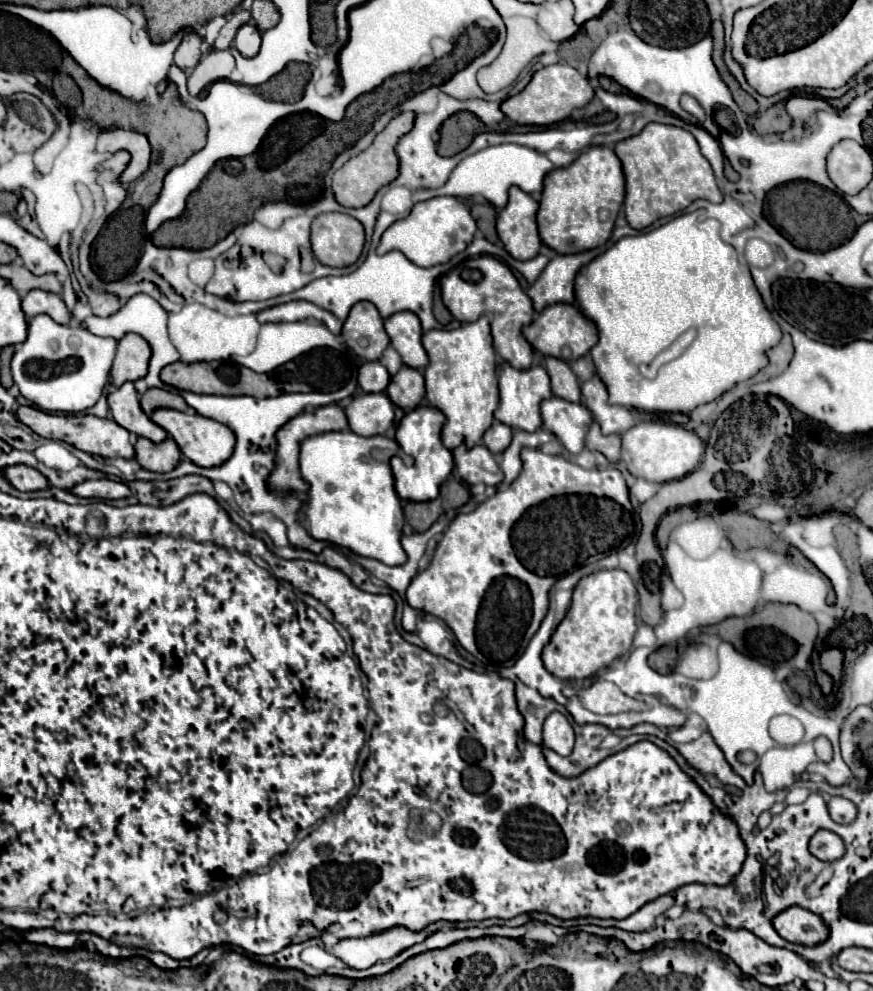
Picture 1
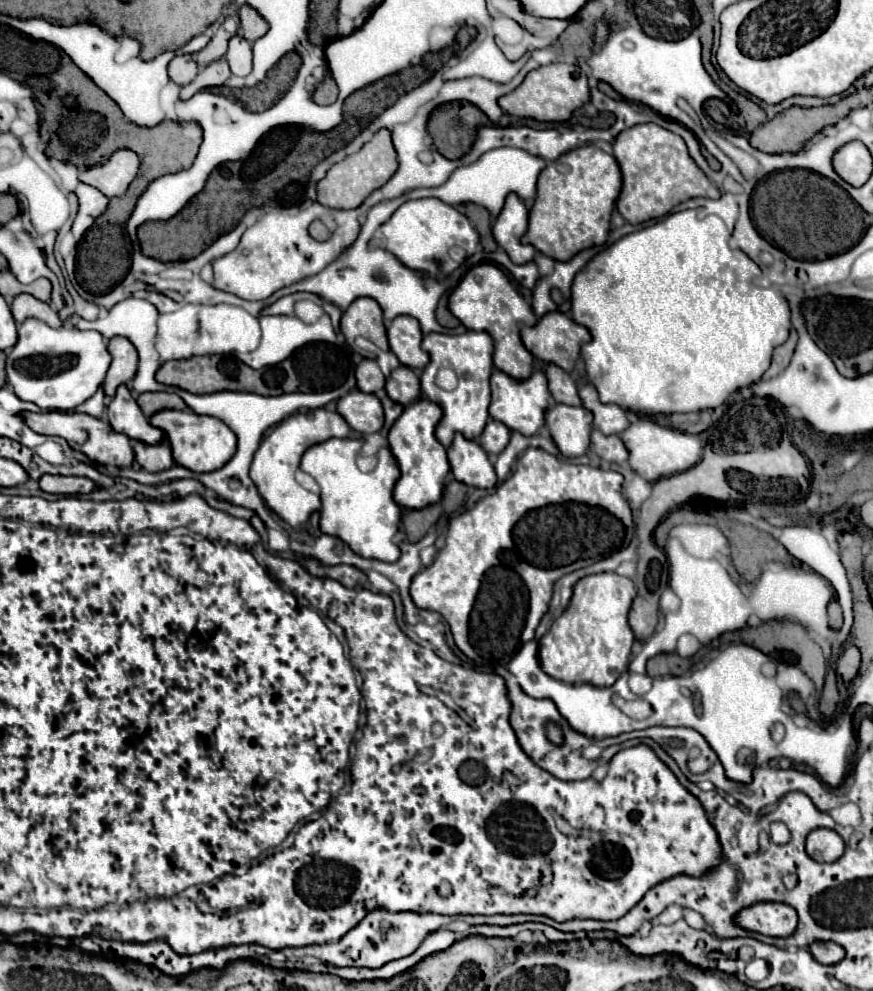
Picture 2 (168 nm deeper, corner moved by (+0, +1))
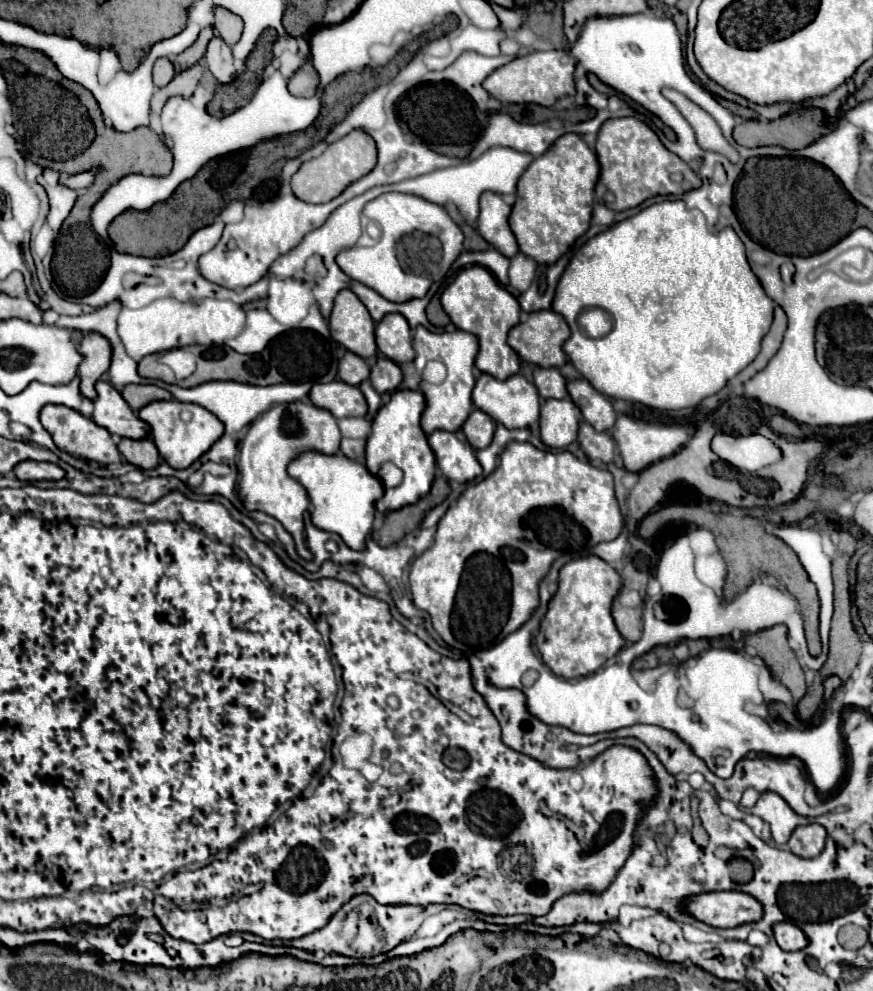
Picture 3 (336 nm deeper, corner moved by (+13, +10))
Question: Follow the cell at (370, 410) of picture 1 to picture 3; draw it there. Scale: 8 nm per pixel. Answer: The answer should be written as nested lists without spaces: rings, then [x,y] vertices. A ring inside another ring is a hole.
[[[342,380],[312,386],[310,400],[314,406],[320,406],[332,412],[338,420],[348,418],[348,416],[366,416],[368,412],[368,404],[360,388],[348,386]]]

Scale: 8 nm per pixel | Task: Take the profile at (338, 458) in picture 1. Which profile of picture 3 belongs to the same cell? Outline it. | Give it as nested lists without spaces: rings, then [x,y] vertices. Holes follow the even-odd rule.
[[[306,450],[288,464],[288,474],[306,488],[312,504],[312,524],[316,528],[338,534],[352,550],[366,548],[364,542],[374,524],[376,502],[384,496],[382,480],[376,478],[366,464],[340,452],[328,456],[316,450]]]

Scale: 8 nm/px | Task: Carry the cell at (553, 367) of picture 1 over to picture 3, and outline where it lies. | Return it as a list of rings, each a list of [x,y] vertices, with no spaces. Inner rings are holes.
[[[534,368],[534,384],[542,398],[568,398],[566,378],[558,368]]]

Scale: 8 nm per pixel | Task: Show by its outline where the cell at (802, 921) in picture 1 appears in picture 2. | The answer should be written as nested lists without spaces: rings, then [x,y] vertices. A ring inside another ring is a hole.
[[[755,903],[741,909],[733,923],[745,931],[771,937],[787,937],[797,927],[797,913],[785,903]]]

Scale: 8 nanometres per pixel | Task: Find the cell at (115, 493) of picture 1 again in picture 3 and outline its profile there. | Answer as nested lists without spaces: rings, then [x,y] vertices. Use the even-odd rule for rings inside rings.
[[[24,460],[16,466],[14,470],[16,478],[22,482],[36,482],[36,480],[62,480],[66,476],[66,472],[52,464],[52,462],[32,462],[32,460]]]

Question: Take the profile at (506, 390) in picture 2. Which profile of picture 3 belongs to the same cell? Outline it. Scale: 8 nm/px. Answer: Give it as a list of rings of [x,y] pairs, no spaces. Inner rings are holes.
[[[480,374],[472,392],[472,402],[478,410],[484,410],[494,422],[504,424],[506,428],[528,428],[530,424],[538,422],[540,414],[540,396],[536,394],[536,386],[522,374],[514,374],[502,382],[490,374]]]

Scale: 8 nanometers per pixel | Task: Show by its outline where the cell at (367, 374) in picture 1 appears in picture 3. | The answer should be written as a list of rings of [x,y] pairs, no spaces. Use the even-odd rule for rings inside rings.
[[[346,352],[344,358],[340,360],[338,376],[342,382],[358,386],[362,380],[366,380],[370,376],[370,368],[360,356],[356,356],[354,352]]]

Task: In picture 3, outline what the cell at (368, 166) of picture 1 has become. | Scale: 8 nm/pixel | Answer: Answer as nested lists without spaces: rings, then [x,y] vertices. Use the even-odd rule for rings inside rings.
[[[352,130],[348,136],[330,144],[318,158],[302,164],[302,168],[292,176],[294,194],[310,204],[324,204],[340,196],[352,182],[366,176],[378,162],[378,148],[370,134],[364,130]]]

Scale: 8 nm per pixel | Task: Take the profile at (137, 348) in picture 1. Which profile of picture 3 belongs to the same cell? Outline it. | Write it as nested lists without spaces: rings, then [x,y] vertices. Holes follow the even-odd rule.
[[[88,332],[80,342],[80,352],[86,356],[86,360],[78,368],[80,376],[80,392],[82,396],[94,400],[96,398],[96,380],[110,368],[112,362],[112,346],[108,338],[104,338],[98,332]]]

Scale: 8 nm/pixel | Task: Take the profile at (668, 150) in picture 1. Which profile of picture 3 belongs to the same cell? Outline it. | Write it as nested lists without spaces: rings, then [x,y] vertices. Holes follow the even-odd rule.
[[[610,118],[602,124],[596,142],[596,154],[600,160],[600,178],[596,184],[596,198],[602,202],[602,196],[610,190],[616,200],[606,204],[608,208],[620,212],[634,206],[640,206],[644,200],[660,194],[682,196],[688,190],[700,188],[702,180],[672,154],[656,136],[656,132],[638,118]]]

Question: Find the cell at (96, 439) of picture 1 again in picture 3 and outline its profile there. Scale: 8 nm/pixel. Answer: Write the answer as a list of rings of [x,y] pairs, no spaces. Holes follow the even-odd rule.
[[[46,404],[40,410],[40,422],[42,426],[52,434],[54,444],[74,456],[80,456],[84,460],[96,460],[100,464],[114,464],[120,462],[120,452],[116,448],[116,444],[110,438],[110,432],[102,426],[98,426],[92,418],[82,416],[80,412],[68,408],[68,406],[60,406],[60,404]]]

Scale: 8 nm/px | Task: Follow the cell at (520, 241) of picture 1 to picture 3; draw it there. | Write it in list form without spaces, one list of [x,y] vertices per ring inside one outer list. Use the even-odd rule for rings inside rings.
[[[484,192],[480,196],[478,232],[506,258],[512,258],[518,252],[518,242],[508,224],[510,210],[512,208],[496,192]]]

